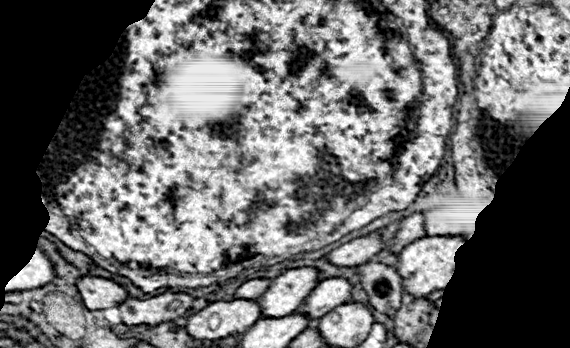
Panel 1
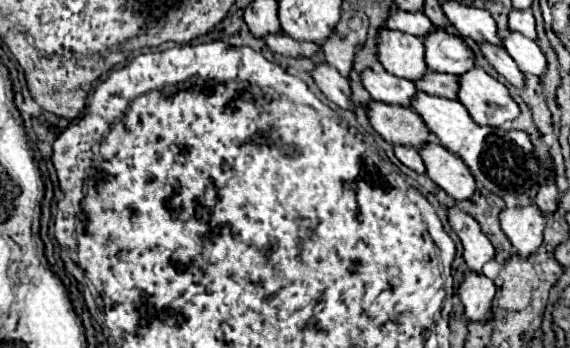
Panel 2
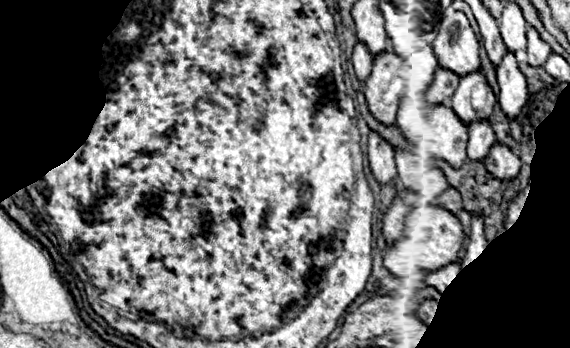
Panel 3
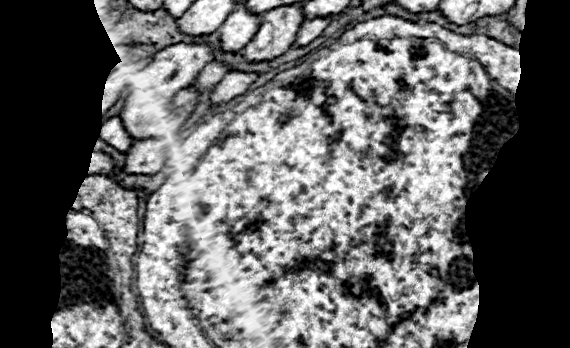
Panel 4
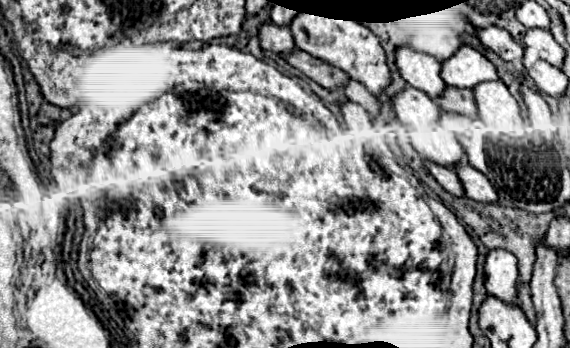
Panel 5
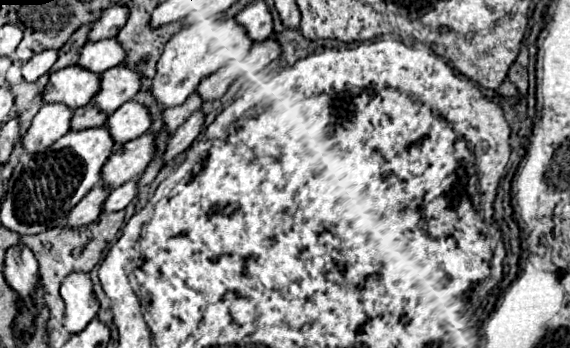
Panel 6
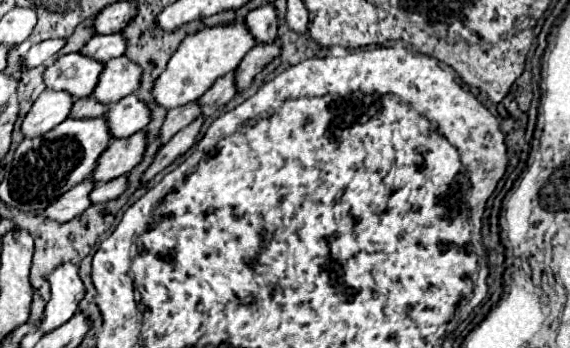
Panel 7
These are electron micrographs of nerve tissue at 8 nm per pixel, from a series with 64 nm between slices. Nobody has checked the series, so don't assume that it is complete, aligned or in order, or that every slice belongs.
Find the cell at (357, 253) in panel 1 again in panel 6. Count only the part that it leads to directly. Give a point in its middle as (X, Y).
(190, 129)

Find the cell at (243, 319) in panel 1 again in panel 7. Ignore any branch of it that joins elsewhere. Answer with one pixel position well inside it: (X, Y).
(77, 200)

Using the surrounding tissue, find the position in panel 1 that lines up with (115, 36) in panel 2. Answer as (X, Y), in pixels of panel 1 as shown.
(485, 85)

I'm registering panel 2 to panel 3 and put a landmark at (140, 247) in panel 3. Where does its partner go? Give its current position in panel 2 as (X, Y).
(141, 254)

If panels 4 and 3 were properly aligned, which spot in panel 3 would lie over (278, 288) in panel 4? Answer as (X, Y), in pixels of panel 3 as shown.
(202, 254)

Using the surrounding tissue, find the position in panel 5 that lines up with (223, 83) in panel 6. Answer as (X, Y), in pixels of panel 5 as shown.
(328, 84)

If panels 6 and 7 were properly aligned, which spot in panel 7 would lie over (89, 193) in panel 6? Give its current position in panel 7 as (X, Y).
(91, 179)

